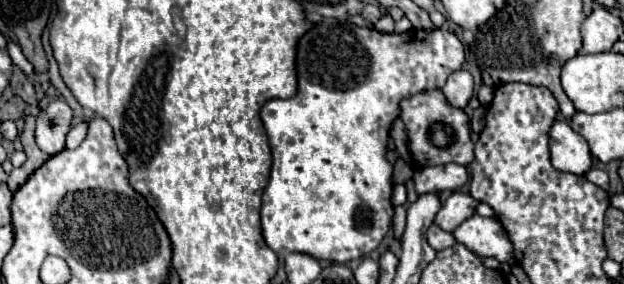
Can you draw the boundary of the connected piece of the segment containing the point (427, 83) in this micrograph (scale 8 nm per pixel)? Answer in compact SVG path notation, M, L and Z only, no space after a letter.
M325 18L321 24L315 24L313 30L309 30L297 46L297 76L299 76L299 88L293 98L287 100L269 100L261 108L261 120L267 130L271 154L273 154L273 166L271 166L271 176L269 184L263 192L263 202L261 202L261 232L267 242L267 246L275 252L289 250L289 252L301 252L309 254L315 260L329 260L329 262L349 262L355 258L363 258L369 252L373 252L383 236L391 228L391 218L393 218L393 206L391 206L391 192L393 192L393 166L387 162L387 140L389 140L389 130L401 114L401 98L409 98L417 92L423 90L435 90L443 88L447 78L455 72L461 70L461 64L465 60L465 46L463 42L449 30L445 28L435 28L435 30L409 30L403 34L385 34L375 28L359 28L355 24L335 20L335 18Z

